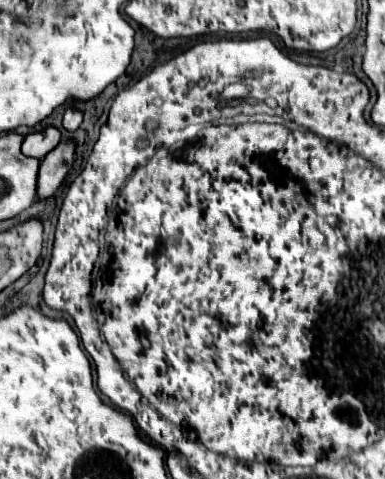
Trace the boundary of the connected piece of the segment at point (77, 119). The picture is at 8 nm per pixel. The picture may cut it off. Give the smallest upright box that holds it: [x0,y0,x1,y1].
[62,107,82,131]

